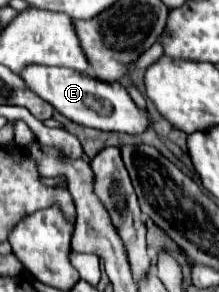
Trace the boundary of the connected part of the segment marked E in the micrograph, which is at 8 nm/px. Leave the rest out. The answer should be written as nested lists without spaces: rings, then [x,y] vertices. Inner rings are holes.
[[[28,65],[20,77],[26,81],[26,87],[34,91],[40,99],[50,103],[58,113],[68,117],[74,123],[96,127],[102,131],[118,131],[118,133],[142,133],[144,127],[150,125],[148,113],[140,111],[126,89],[116,83],[98,81],[86,73],[64,69],[64,67],[44,67],[44,65]]]

